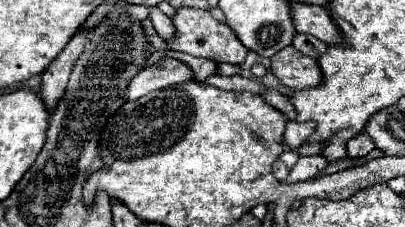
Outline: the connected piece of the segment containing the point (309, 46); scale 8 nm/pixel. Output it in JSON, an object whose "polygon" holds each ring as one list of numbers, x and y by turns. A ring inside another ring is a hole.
{"polygon":[[296,32,296,36,292,38,292,46,296,50,300,50,302,54,306,54,306,56,318,58,324,52,326,44,322,40,318,40,316,36,306,36,304,32]]}

